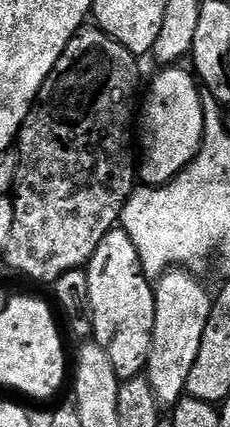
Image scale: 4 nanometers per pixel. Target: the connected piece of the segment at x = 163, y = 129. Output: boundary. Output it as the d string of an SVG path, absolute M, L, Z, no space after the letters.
M170 65L150 83L150 92L140 103L140 115L146 118L146 143L154 151L140 155L140 179L147 187L159 187L172 181L191 161L204 137L203 92L189 70Z

